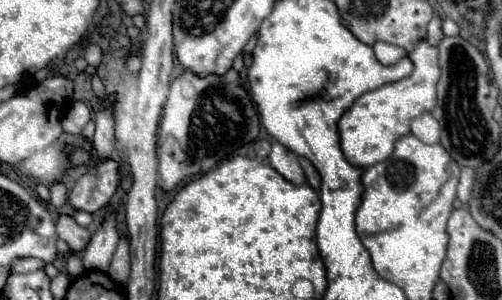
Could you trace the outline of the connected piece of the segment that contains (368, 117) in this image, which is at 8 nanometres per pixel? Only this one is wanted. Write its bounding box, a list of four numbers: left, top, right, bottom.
[338,41,438,169]

